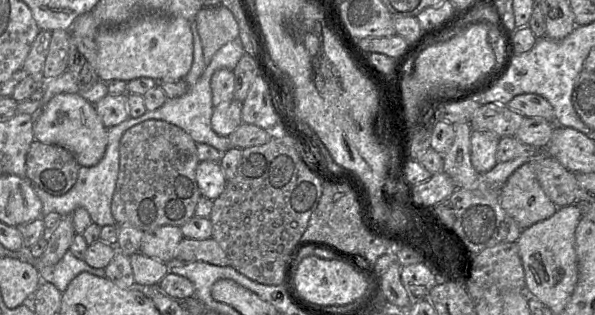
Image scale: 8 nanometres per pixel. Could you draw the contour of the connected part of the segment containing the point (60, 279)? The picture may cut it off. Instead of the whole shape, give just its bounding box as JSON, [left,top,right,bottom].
[38,250,105,293]

